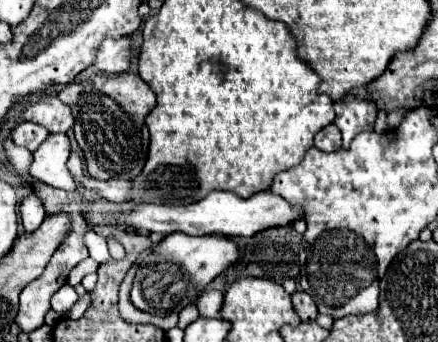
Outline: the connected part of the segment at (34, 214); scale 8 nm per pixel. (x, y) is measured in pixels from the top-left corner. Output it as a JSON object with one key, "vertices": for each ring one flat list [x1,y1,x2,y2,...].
{"vertices":[[31,192,21,200,19,216,21,216,21,222,25,226,25,232,33,232,41,226,41,222,45,220,45,210,43,210,43,204,37,198,37,194]]}

